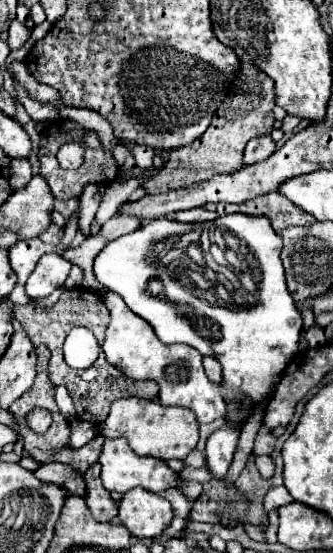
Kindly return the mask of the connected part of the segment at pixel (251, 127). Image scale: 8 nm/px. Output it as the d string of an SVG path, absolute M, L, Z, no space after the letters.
M240 60L240 70L234 78L232 94L234 96L226 96L222 106L218 106L218 110L214 112L214 118L212 118L206 134L202 134L202 138L196 138L196 142L192 142L190 146L170 150L168 162L164 164L164 168L156 174L150 174L142 182L142 188L146 188L146 194L178 190L178 188L202 182L202 180L210 180L216 174L236 172L244 166L242 152L244 152L246 142L252 140L254 136L264 136L264 134L272 132L272 124L274 124L272 108L276 104L274 80L268 74L264 74L262 70L258 70L252 62Z

